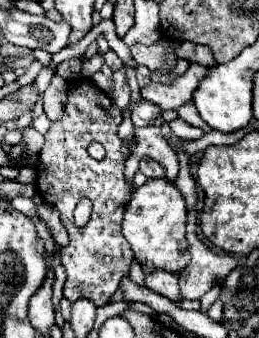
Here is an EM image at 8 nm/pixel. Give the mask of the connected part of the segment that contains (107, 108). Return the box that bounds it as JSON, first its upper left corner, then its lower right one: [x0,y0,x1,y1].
[37,83,133,307]

